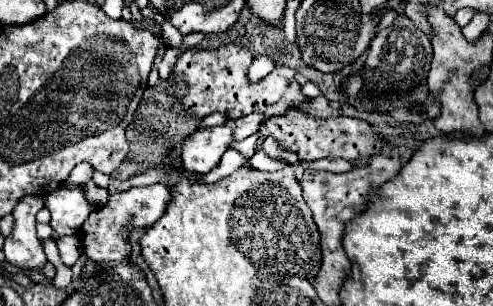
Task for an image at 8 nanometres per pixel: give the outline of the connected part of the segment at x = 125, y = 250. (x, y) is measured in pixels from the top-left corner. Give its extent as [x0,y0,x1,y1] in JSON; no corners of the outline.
[81,184,171,262]

